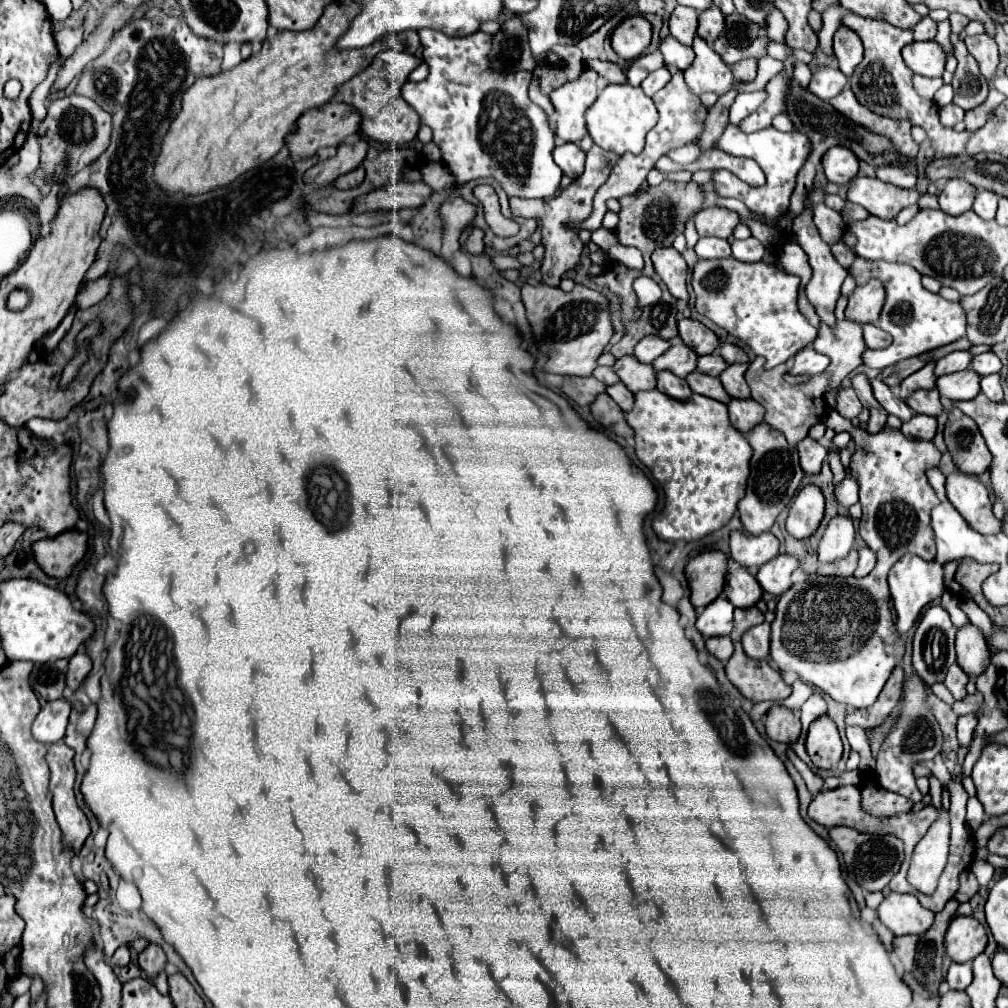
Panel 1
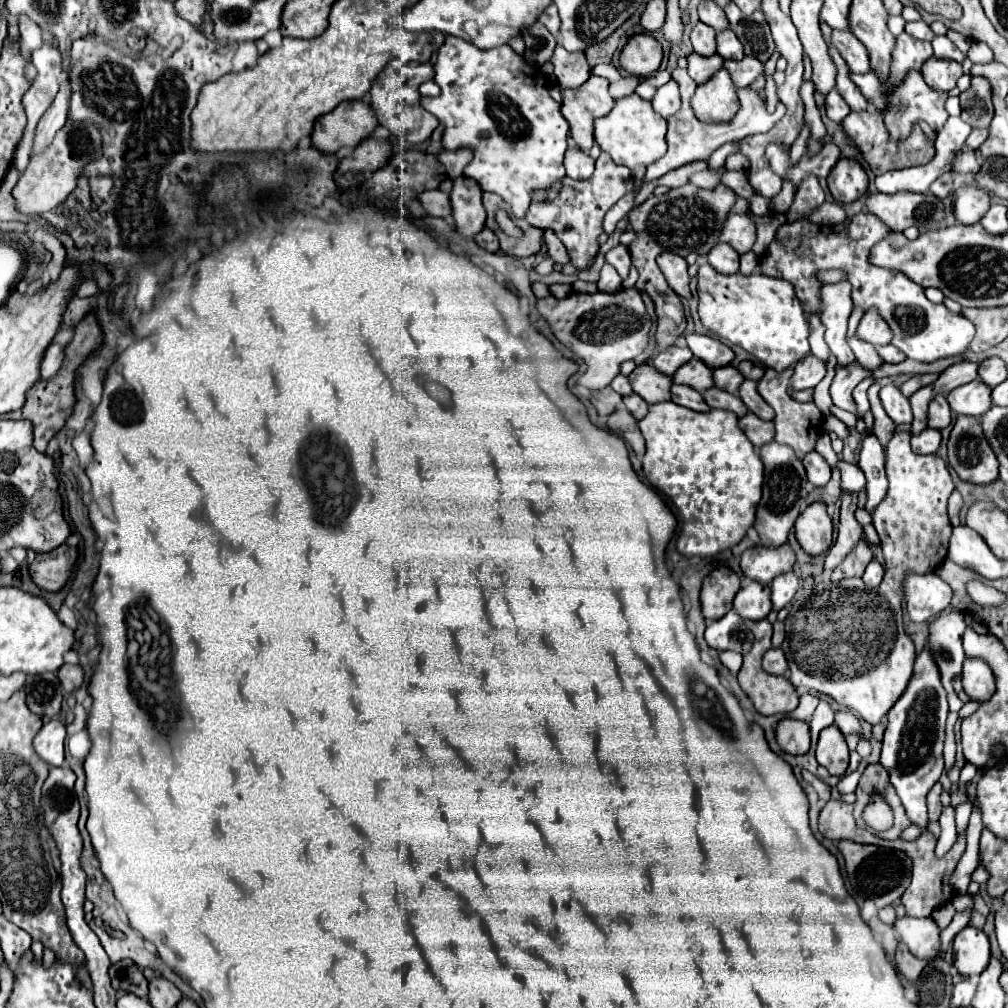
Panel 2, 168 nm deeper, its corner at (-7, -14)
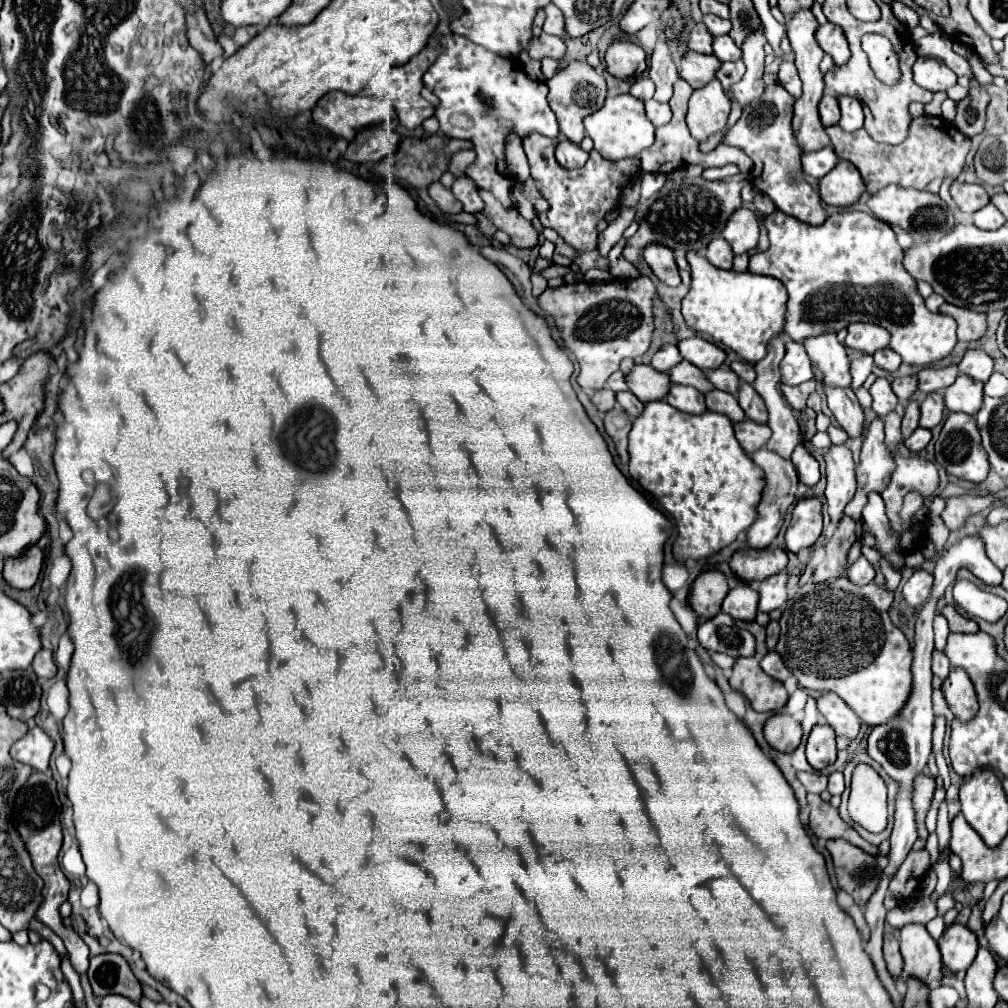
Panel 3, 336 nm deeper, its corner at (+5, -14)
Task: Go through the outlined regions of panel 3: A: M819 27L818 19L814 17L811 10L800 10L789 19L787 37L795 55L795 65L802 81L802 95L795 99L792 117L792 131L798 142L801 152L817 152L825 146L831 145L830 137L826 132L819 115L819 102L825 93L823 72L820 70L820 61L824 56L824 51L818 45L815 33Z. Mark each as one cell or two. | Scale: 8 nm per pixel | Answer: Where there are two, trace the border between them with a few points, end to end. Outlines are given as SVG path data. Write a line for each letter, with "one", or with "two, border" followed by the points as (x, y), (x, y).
A: one

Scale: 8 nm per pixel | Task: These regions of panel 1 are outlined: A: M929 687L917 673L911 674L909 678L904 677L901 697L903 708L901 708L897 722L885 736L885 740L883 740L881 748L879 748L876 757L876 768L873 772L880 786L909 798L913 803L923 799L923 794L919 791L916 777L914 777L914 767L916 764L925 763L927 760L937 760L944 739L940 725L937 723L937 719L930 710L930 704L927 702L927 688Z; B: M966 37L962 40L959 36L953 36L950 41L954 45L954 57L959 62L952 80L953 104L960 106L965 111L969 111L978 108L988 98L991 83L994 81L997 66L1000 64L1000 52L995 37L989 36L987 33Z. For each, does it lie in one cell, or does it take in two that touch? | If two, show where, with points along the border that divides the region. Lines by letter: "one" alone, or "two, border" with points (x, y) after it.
A: one
B: two, border (964, 40), (965, 47), (976, 61), (980, 73), (990, 84)

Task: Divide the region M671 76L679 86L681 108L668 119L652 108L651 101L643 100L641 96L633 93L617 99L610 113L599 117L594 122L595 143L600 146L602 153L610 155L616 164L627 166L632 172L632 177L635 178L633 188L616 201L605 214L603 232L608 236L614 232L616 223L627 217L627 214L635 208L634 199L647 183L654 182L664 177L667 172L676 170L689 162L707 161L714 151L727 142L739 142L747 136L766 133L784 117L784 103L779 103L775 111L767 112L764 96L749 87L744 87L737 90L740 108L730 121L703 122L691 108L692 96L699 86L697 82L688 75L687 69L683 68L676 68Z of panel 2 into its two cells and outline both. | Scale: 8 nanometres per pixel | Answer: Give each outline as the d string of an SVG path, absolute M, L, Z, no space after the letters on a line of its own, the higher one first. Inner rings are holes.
M676 68L671 73L672 79L676 81L679 86L679 94L681 97L681 108L676 113L669 116L667 119L667 134L665 140L667 142L667 152L663 154L662 158L653 162L648 169L645 170L644 177L641 180L634 179L633 188L628 191L620 200L616 201L612 208L605 214L603 221L603 232L608 236L614 232L616 223L627 217L630 211L635 208L635 198L642 187L647 183L654 182L658 178L664 177L667 172L676 170L684 164L689 162L697 162L697 160L707 161L710 155L717 151L723 144L727 142L739 142L750 135L758 133L766 133L771 128L777 125L779 120L784 117L785 105L779 103L775 111L767 112L765 109L765 99L762 94L753 91L749 87L740 88L737 90L740 108L736 111L736 115L728 122L703 122L695 115L694 109L691 108L691 99L695 93L697 82L688 75L687 69Z
M636 93L617 99L610 113L595 120L594 129L595 143L602 153L610 155L616 164L627 166L638 180L644 177L648 166L667 152L667 119L652 108L651 101Z

